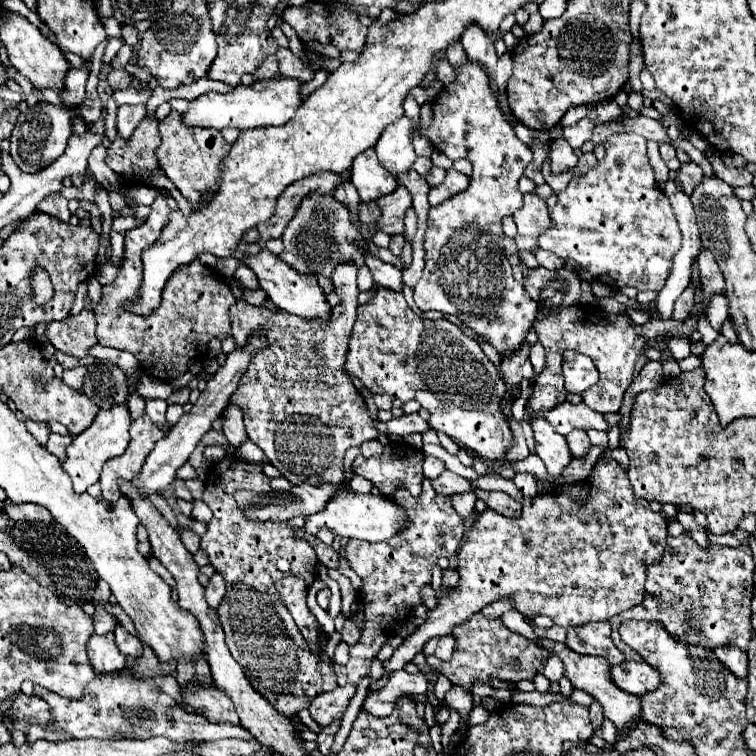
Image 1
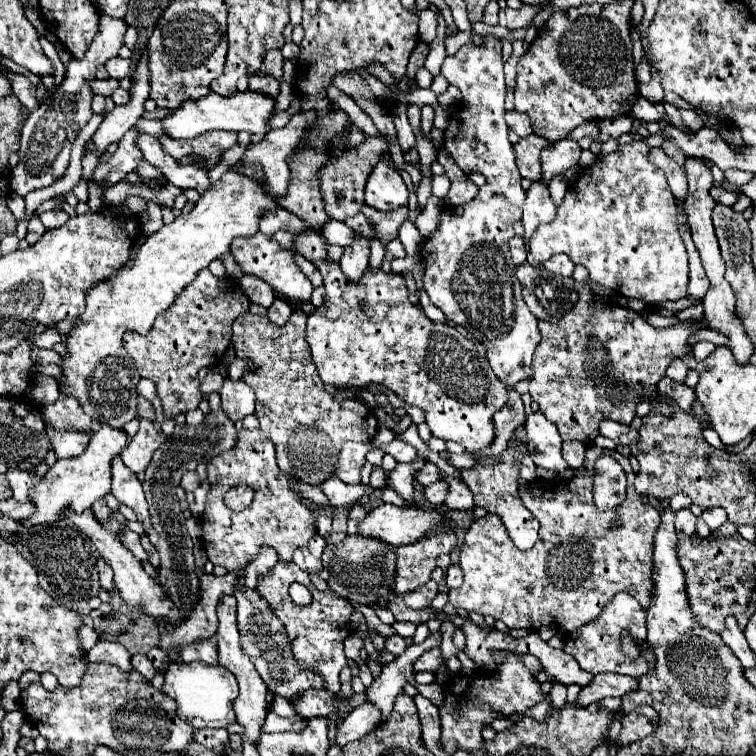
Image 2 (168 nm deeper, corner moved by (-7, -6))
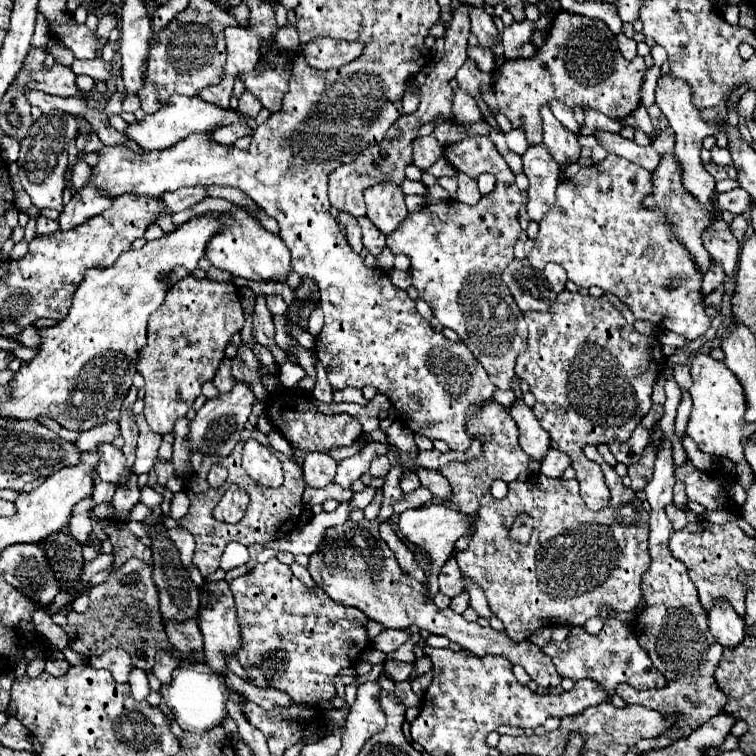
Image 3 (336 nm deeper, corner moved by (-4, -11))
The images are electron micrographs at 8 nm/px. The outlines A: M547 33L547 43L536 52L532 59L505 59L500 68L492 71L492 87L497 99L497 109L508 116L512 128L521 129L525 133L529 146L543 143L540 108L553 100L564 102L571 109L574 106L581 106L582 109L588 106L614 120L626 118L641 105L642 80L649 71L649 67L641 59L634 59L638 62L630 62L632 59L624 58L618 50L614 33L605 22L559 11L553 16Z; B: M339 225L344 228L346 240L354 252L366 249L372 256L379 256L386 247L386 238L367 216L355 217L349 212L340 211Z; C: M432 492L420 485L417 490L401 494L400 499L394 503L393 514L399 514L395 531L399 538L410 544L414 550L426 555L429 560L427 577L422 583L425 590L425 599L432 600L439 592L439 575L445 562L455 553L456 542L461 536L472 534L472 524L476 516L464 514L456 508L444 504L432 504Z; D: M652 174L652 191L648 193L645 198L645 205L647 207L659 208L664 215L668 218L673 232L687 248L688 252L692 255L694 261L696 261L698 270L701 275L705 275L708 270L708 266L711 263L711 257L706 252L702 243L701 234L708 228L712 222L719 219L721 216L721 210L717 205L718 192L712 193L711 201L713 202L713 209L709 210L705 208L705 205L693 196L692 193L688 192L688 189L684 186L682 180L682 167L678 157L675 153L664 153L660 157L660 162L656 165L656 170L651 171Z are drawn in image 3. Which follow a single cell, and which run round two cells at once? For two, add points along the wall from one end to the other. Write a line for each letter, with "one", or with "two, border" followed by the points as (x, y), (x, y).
A: one
B: two, border (357, 217), (356, 221), (361, 231), (361, 241), (364, 248)
C: two, border (431, 504), (408, 508), (399, 514)
D: one

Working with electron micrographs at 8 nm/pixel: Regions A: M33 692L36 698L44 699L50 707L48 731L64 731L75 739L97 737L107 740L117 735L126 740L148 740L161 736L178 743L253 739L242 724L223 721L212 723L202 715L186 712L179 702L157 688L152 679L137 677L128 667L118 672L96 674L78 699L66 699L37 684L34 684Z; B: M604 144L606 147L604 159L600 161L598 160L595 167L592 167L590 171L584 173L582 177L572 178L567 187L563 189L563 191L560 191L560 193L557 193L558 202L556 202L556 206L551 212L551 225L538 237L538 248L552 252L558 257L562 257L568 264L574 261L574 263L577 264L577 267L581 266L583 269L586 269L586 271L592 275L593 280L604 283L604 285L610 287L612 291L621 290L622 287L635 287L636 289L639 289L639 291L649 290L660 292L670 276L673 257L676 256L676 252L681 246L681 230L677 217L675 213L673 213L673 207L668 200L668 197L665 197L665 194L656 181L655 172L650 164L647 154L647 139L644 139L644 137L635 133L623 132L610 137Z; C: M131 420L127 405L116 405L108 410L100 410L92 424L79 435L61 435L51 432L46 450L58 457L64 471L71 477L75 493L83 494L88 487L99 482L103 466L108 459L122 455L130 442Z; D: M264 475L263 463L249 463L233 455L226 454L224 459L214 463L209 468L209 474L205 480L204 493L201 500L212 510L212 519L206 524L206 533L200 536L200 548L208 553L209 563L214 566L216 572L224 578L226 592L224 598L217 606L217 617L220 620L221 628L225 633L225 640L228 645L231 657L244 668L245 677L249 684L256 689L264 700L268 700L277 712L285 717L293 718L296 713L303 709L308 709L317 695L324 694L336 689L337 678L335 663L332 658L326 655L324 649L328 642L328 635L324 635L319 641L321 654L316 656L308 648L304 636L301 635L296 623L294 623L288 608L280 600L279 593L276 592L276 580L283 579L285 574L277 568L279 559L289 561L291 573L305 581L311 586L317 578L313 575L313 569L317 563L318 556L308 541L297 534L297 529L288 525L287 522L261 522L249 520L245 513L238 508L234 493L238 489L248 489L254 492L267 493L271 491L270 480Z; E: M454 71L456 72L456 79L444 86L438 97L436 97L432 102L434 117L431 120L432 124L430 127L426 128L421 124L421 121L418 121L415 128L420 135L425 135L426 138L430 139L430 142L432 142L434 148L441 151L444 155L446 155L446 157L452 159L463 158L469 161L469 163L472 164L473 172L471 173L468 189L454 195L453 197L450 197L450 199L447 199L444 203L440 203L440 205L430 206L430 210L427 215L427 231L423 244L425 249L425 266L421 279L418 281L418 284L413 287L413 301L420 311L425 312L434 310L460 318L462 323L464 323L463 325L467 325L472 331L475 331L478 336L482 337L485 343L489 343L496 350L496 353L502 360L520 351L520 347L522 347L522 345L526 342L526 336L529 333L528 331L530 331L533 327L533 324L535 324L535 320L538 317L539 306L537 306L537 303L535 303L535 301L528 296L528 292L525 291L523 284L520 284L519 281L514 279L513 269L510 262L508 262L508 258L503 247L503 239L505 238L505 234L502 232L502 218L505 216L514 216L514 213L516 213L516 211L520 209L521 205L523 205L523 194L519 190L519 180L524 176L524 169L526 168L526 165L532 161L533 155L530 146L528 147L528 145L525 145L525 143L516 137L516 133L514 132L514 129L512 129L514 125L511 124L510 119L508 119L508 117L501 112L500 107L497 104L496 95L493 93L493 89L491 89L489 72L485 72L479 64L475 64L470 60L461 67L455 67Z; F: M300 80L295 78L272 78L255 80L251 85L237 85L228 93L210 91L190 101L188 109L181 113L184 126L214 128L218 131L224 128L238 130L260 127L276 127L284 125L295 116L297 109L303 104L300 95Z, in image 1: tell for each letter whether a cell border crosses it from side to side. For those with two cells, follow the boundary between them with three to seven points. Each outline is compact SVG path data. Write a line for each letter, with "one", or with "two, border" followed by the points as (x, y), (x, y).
A: one
B: one
C: two, border (74, 436), (66, 447), (62, 462)
D: one
E: one
F: one

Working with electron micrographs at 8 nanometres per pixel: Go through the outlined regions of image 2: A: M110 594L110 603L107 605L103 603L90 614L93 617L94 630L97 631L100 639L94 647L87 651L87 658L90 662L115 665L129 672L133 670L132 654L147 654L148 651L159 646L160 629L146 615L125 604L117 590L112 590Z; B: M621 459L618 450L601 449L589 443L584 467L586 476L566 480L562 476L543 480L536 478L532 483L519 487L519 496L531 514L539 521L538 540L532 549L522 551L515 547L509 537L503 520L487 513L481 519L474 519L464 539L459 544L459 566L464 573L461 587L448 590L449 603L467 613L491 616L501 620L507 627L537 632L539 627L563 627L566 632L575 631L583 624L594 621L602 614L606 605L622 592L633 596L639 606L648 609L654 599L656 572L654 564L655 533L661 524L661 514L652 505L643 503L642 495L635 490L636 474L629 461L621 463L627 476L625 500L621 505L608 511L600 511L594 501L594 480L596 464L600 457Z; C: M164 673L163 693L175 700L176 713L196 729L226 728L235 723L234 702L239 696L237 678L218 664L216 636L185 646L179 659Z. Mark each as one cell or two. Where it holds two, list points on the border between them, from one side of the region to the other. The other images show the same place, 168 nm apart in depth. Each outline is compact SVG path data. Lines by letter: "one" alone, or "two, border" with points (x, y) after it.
A: two, border (100, 638), (118, 641), (131, 654)
B: one
C: two, border (179, 660), (184, 662), (202, 660), (209, 664), (217, 664)

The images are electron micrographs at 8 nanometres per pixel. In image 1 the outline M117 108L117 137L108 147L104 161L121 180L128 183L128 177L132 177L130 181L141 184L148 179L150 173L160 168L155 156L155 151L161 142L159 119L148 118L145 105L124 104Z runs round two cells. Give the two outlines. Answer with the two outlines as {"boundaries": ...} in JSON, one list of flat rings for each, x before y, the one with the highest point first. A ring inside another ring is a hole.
{"boundaries":[[[124,104,117,107,117,135,122,139,129,139,132,137,136,127,142,120,145,120,146,106,145,105,128,105]],[[145,117,136,127,132,137,125,140,117,135,106,152,104,159,112,172,128,183,143,183,150,173,160,168,155,151,160,146,161,138,158,130,159,119]]]}

